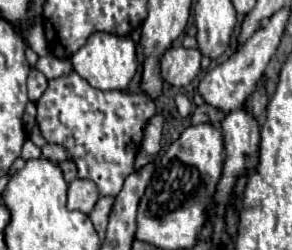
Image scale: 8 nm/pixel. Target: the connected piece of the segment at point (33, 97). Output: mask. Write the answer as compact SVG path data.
M29 74L27 86L29 86L29 100L37 102L47 88L47 80L39 80L39 74Z

